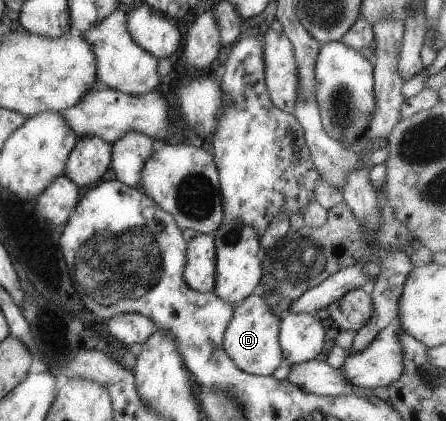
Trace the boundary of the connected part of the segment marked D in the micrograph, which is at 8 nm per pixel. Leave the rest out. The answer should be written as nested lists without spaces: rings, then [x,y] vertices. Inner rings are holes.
[[[251,293],[232,308],[232,315],[223,333],[222,347],[233,364],[250,375],[270,376],[282,360],[278,345],[278,328],[281,317],[277,316],[263,297]]]

